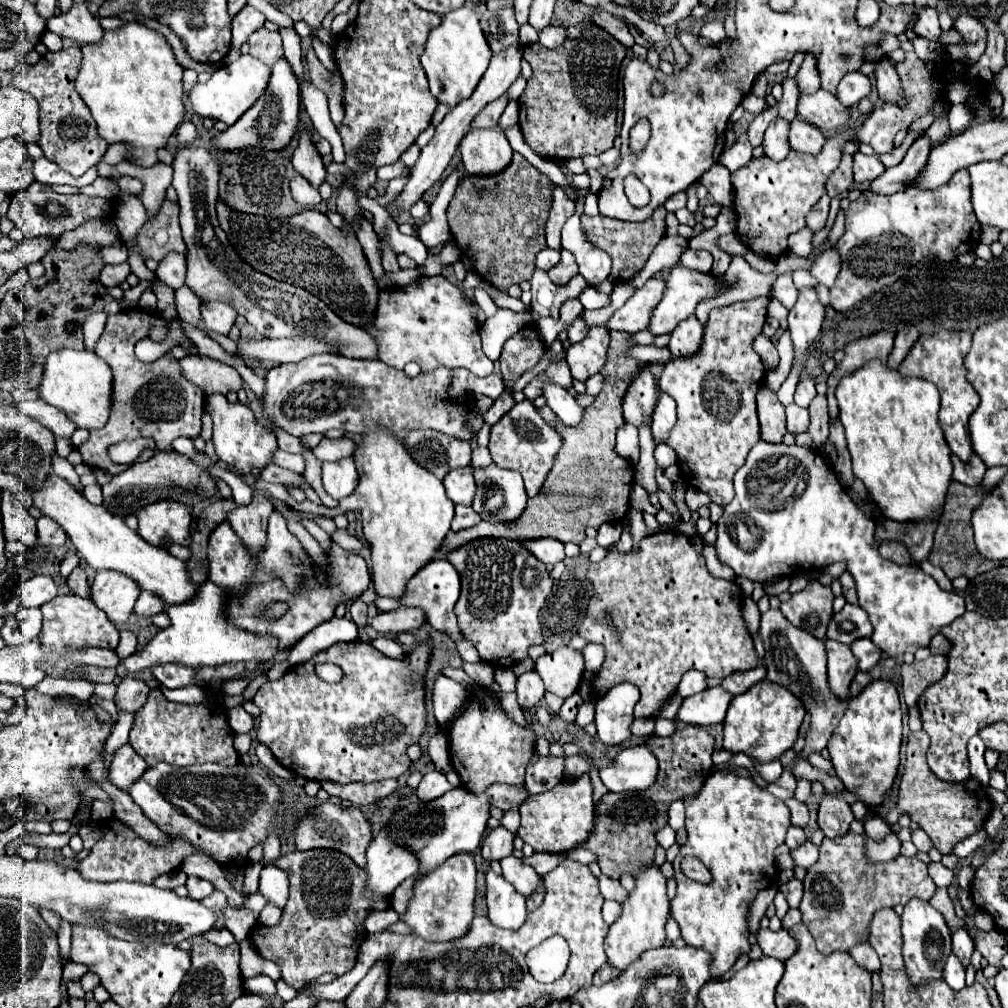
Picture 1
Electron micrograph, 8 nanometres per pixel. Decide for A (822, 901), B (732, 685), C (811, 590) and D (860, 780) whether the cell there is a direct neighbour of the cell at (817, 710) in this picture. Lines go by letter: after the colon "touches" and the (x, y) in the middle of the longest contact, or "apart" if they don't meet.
A: apart
B: touches (765, 668)
C: touches (799, 627)
D: touches (837, 722)

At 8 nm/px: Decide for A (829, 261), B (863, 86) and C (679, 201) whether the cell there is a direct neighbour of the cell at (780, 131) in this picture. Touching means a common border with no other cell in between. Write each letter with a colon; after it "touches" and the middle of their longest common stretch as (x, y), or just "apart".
A: apart
B: apart
C: apart

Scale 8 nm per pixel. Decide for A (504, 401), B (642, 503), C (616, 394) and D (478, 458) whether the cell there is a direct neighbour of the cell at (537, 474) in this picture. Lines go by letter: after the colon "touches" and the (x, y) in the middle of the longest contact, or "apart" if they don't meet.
A: touches (503, 415)
B: apart
C: touches (555, 454)
D: touches (490, 454)

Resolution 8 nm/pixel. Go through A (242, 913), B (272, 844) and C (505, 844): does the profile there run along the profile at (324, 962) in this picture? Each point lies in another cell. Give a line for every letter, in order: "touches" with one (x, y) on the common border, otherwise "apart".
A: touches (252, 930)
B: touches (275, 859)
C: apart

